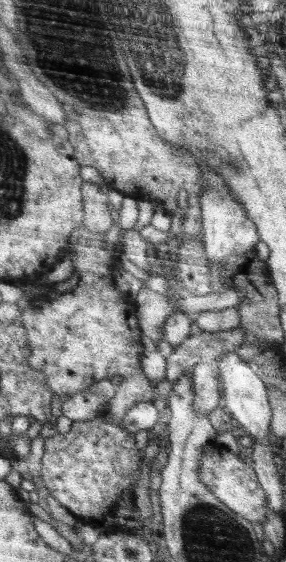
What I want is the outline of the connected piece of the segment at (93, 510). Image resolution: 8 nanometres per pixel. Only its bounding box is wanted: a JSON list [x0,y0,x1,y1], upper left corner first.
[42,418,153,541]

